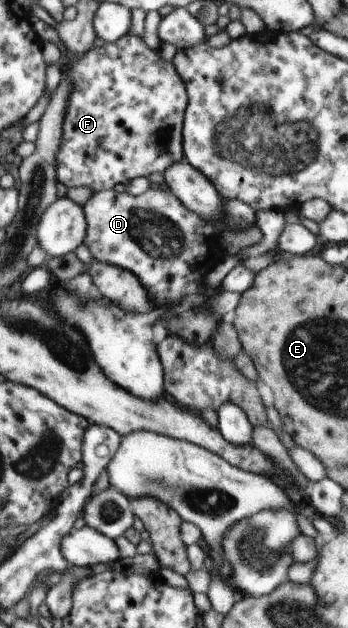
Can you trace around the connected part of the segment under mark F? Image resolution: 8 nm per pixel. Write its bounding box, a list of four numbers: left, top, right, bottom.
[33,16,187,193]

